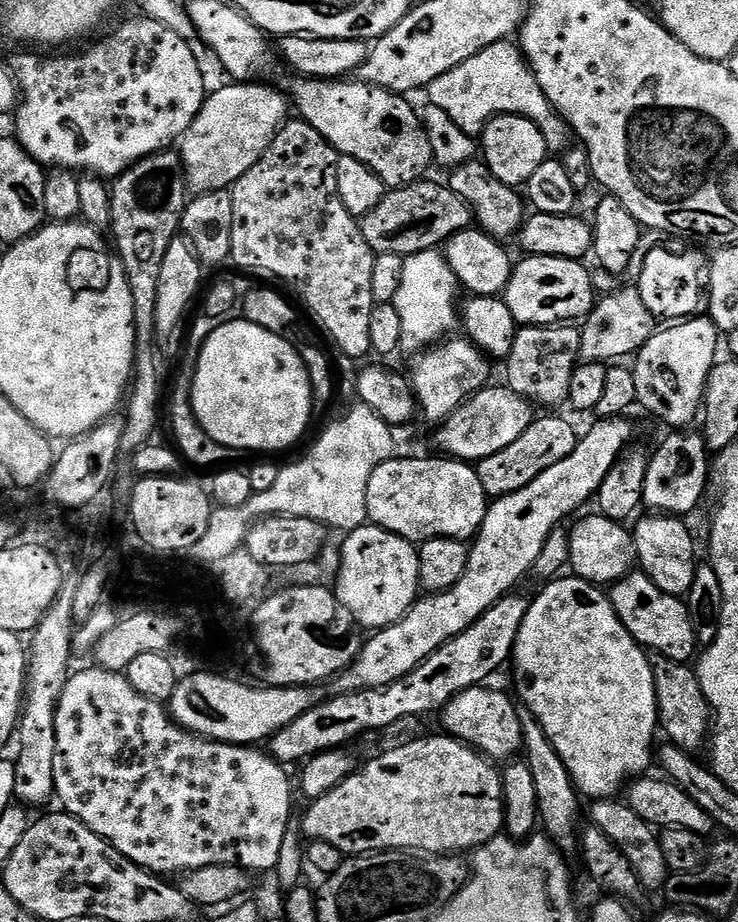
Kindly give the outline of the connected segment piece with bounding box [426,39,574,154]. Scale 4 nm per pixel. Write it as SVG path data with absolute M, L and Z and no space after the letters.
M511 39L486 46L486 50L474 54L474 58L466 58L466 62L454 66L454 70L434 78L426 95L432 99L429 100L431 107L446 110L456 125L473 138L479 137L496 116L524 116L542 130L549 153L563 153L574 140L572 127L558 115L550 98L542 94L542 86L538 86L538 78L529 68L523 51Z

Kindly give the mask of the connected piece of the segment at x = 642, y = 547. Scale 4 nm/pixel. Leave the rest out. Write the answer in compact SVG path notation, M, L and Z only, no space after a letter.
M648 514L645 520L635 521L634 535L638 550L638 564L645 576L650 577L654 586L671 596L687 597L692 590L698 557L692 532L684 525L683 519L663 514Z

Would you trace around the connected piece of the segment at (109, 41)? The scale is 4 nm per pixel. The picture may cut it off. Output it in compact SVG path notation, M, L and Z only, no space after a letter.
M147 18L128 20L121 28L116 28L105 40L100 40L89 52L80 52L77 56L35 56L35 51L24 50L21 56L10 60L10 67L17 84L20 85L22 101L14 113L16 119L15 139L34 157L39 164L48 170L71 170L77 174L95 174L101 178L117 178L128 168L134 167L147 156L171 149L183 137L184 132L194 122L194 118L202 110L206 99L204 92L204 72L192 53L193 45L183 40L174 30L168 29L160 21Z

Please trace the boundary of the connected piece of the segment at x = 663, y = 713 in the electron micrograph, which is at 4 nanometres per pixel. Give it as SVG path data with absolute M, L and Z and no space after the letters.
M657 655L652 665L652 673L654 674L654 690L656 691L656 705L660 711L658 721L659 727L668 737L667 743L676 744L684 752L693 754L699 753L699 748L709 743L710 740L710 725L714 720L712 705L704 696L704 691L700 685L700 680L696 677L695 671L688 664L679 664L673 660L667 660L666 657Z

